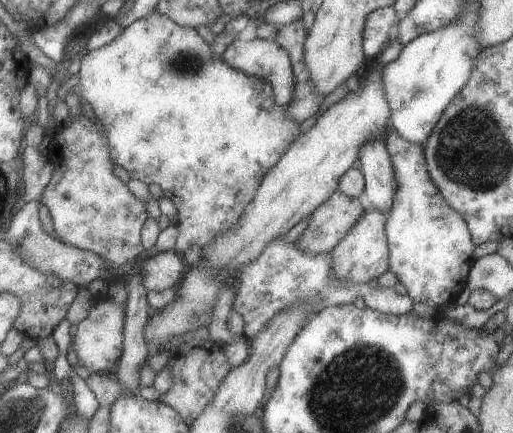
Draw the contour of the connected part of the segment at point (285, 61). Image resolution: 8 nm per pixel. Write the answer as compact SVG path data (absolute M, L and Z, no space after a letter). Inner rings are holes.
M254 38L249 41L234 39L226 46L226 51L221 56L232 69L242 71L248 77L268 81L273 89L274 103L278 107L285 107L290 103L295 83L294 77L292 77L289 53L286 53L286 50L282 49L282 46L274 40L265 40L264 38Z

